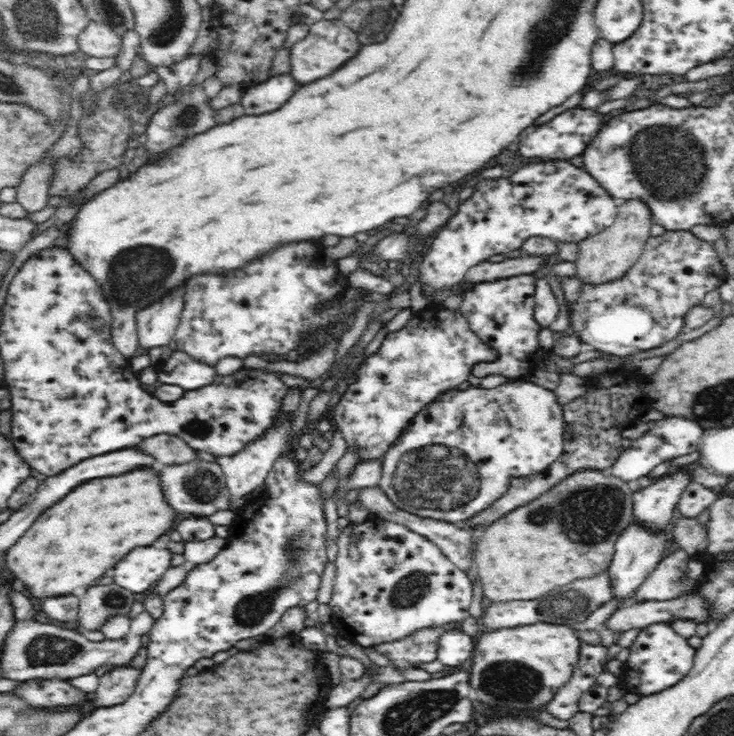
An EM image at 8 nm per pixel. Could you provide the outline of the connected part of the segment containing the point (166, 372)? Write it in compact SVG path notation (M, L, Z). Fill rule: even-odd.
M176 350L166 360L166 366L160 368L157 381L161 384L176 384L182 386L184 391L190 391L212 384L216 376L214 367L192 360L190 355Z

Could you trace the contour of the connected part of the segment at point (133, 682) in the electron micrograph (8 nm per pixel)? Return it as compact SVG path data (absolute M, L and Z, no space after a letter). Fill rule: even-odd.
M114 667L99 678L94 692L94 706L113 707L128 700L136 688L141 670L133 667Z

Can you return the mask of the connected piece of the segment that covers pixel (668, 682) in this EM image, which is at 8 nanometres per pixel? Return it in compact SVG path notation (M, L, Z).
M658 623L647 626L640 629L640 634L636 636L634 643L630 646L630 654L626 662L622 664L624 669L618 684L625 692L637 694L639 698L662 692L662 690L674 686L674 684L680 682L686 674L689 674L694 666L695 655L696 649L689 644L689 640L678 635L678 633L670 627L669 623Z

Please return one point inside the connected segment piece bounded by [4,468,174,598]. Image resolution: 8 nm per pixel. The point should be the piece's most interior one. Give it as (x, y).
(72, 544)

